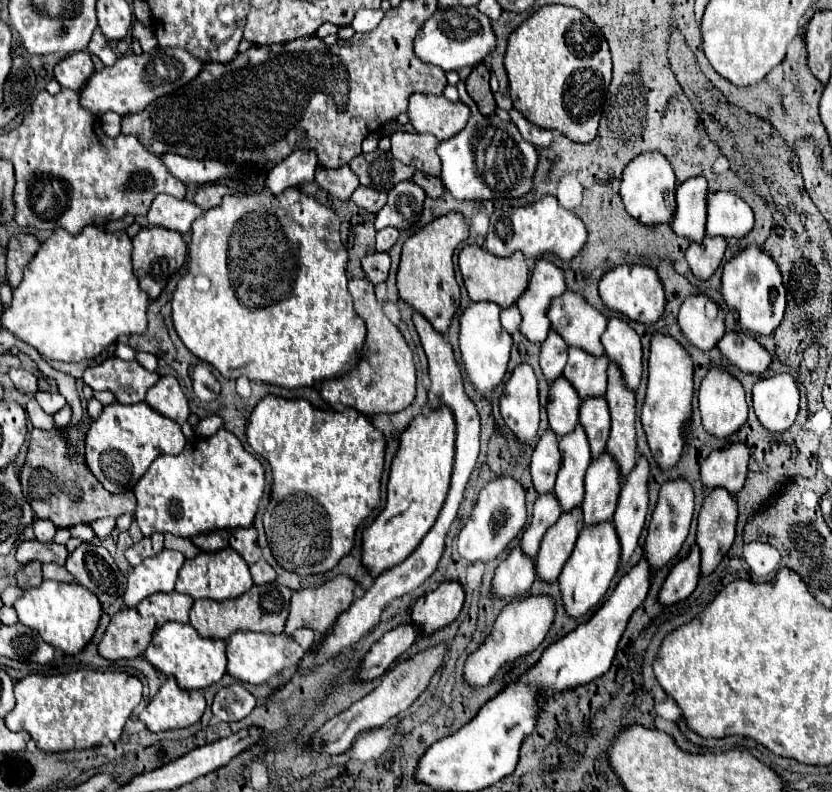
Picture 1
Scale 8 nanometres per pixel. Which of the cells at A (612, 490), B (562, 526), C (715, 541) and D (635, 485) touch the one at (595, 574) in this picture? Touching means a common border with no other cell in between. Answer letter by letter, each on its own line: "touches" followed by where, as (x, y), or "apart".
A: touches (597, 523)
B: touches (570, 552)
C: apart
D: touches (618, 539)

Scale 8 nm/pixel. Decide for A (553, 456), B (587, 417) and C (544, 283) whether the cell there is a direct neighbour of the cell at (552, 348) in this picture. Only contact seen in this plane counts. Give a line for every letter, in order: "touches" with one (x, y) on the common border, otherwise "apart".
A: apart
B: apart
C: touches (546, 336)

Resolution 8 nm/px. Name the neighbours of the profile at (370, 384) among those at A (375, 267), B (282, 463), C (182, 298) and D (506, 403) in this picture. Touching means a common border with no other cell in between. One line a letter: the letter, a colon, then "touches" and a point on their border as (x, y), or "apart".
A: touches (369, 280)
B: touches (354, 409)
C: touches (364, 340)
D: apart

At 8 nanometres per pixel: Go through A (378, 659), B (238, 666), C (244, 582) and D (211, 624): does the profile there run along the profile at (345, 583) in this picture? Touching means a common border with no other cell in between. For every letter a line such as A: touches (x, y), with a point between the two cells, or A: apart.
A: apart
B: touches (300, 628)
C: apart
D: touches (288, 611)

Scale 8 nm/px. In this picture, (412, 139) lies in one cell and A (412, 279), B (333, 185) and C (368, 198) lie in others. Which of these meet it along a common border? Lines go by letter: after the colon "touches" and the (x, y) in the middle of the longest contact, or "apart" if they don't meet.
A: apart
B: apart
C: apart

